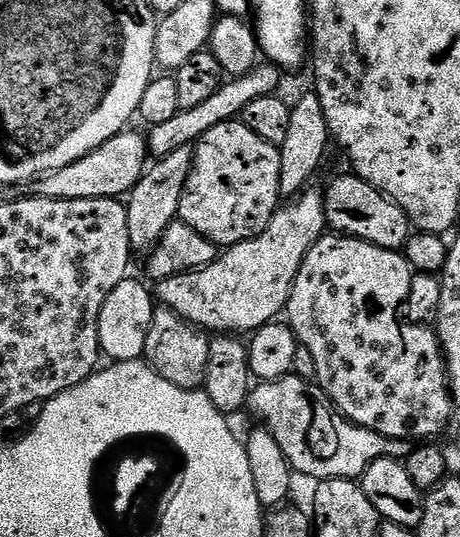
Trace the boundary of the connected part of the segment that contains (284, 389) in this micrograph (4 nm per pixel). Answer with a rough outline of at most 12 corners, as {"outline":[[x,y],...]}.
{"outline":[[293,373],[253,386],[248,407],[297,476],[359,480],[413,444],[325,405]]}

